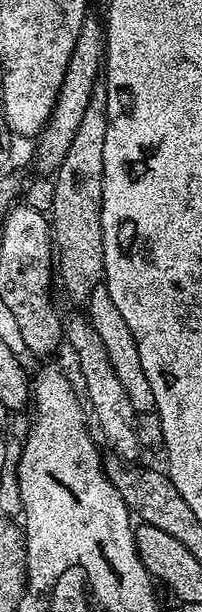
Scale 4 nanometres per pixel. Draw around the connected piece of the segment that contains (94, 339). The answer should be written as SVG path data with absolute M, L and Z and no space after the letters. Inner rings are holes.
M85 312L65 314L64 341L67 346L70 344L70 349L74 352L75 359L78 360L78 369L82 372L83 386L81 385L81 388L84 390L93 424L96 429L96 424L98 424L97 432L100 437L100 432L102 432L102 437L106 440L107 447L110 448L109 452L127 463L137 462L140 446L136 439L134 408L132 403L128 403L128 391L124 391L120 379L116 376L116 371L112 371L112 363L108 363L108 351L104 351L104 343L96 327L92 327L90 318ZM84 388L86 388L86 393ZM88 400L90 400L90 405Z

